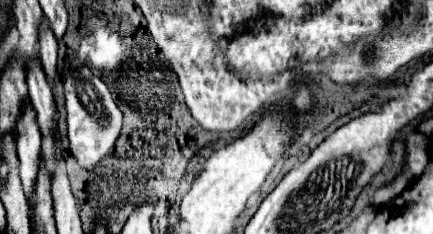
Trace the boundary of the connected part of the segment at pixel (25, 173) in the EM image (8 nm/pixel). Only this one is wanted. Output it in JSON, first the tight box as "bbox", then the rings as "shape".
{"bbox":[16,100,40,204],"shape":[[[28,100],[28,108],[24,108],[24,116],[20,116],[20,124],[16,124],[16,144],[20,158],[20,176],[24,194],[28,204],[32,204],[34,182],[40,162],[40,128],[36,128],[36,112],[32,112],[32,104]]]}

